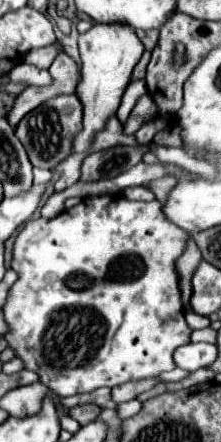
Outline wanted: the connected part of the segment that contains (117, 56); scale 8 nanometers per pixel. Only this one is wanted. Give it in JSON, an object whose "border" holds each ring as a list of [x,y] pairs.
{"border":[[[95,24],[85,34],[79,34],[81,52],[81,82],[77,86],[77,96],[83,104],[83,128],[73,138],[71,154],[83,154],[91,150],[91,142],[101,128],[115,116],[121,96],[131,82],[131,72],[143,54],[143,44],[135,36],[135,30],[121,24]]]}

